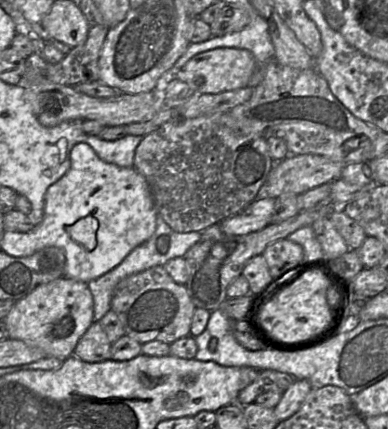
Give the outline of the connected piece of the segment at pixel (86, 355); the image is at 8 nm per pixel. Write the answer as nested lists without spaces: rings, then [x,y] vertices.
[[[99,321],[93,322],[78,340],[73,355],[82,361],[98,363],[110,358],[112,343]]]

